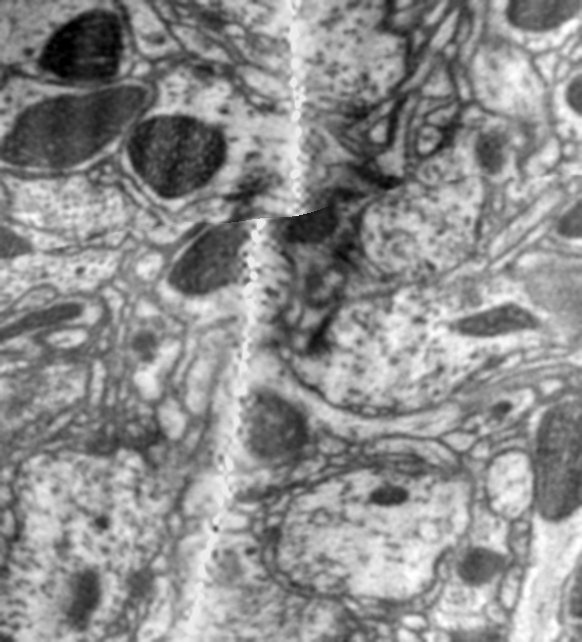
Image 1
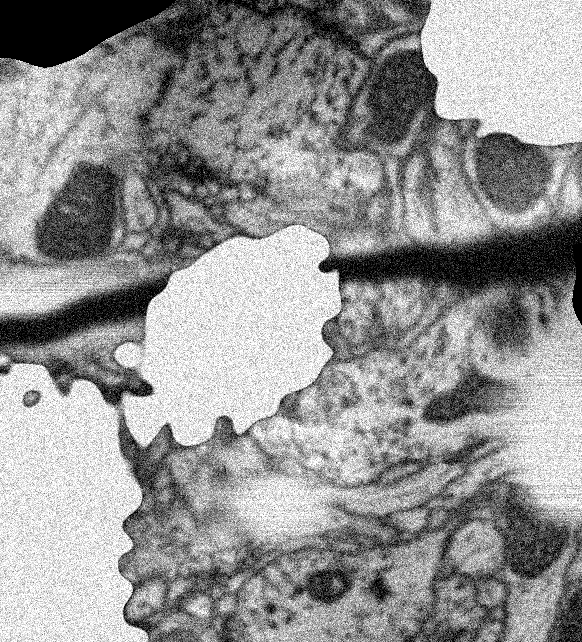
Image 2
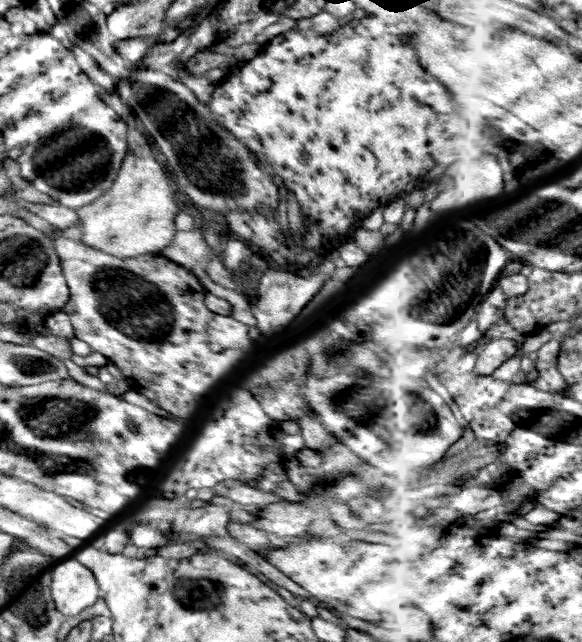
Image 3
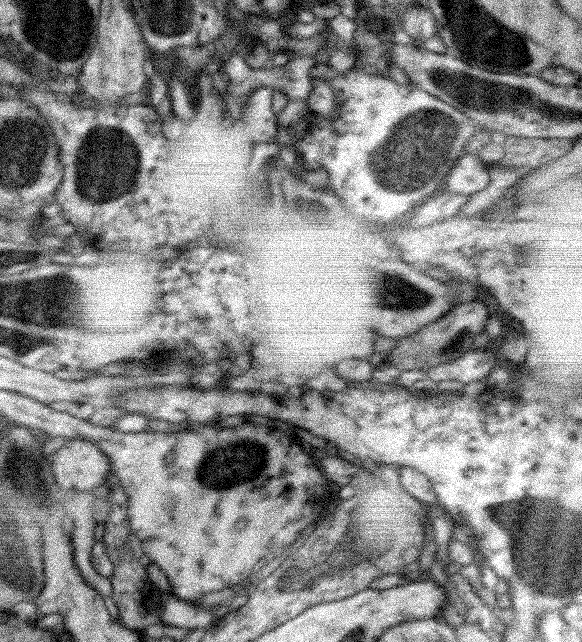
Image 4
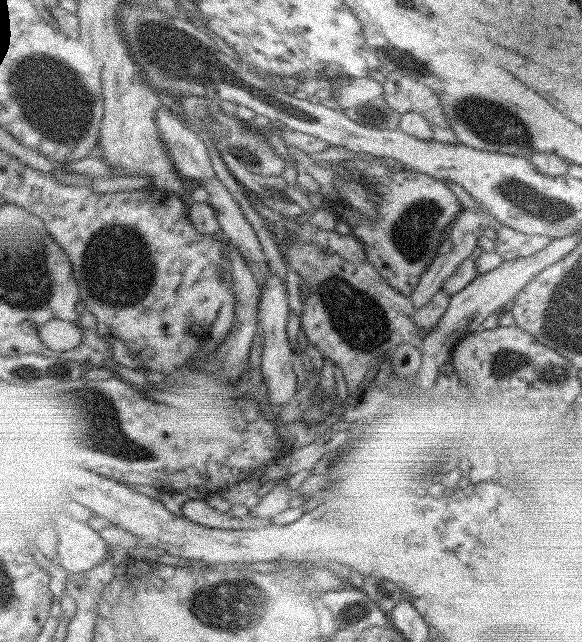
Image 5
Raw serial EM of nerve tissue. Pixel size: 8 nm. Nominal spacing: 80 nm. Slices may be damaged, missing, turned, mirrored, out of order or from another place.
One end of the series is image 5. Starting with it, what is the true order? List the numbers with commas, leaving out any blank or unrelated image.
5, 4, 3, 2, 1

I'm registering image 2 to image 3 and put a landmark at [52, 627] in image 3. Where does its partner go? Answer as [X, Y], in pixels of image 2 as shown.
[515, 575]

